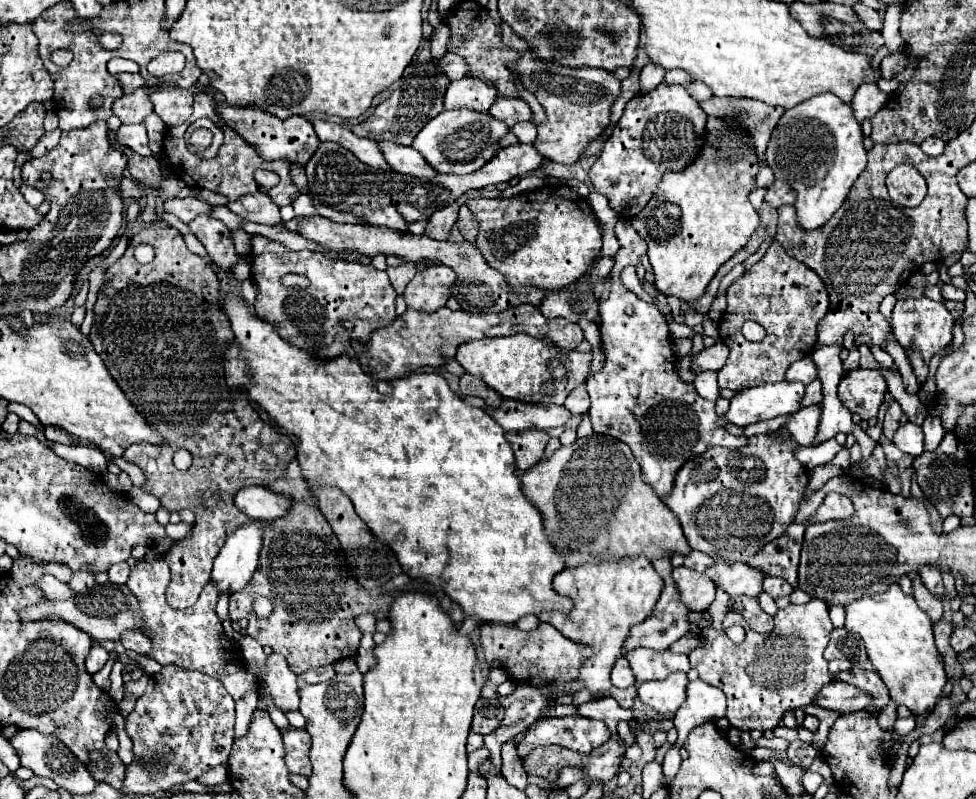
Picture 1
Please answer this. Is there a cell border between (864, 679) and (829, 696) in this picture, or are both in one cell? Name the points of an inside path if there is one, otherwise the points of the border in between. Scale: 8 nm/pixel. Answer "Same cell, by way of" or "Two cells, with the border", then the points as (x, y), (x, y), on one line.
Two cells, with the border (832, 681), (851, 684), (862, 690), (862, 692), (872, 695), (870, 706)

